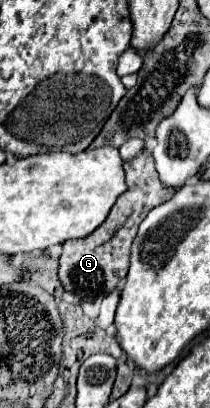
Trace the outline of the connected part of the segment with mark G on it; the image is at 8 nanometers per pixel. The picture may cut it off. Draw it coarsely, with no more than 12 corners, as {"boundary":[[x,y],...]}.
{"boundary":[[147,148],[127,192],[87,238],[63,244],[59,280],[79,302],[127,276],[143,216],[171,200]]}

